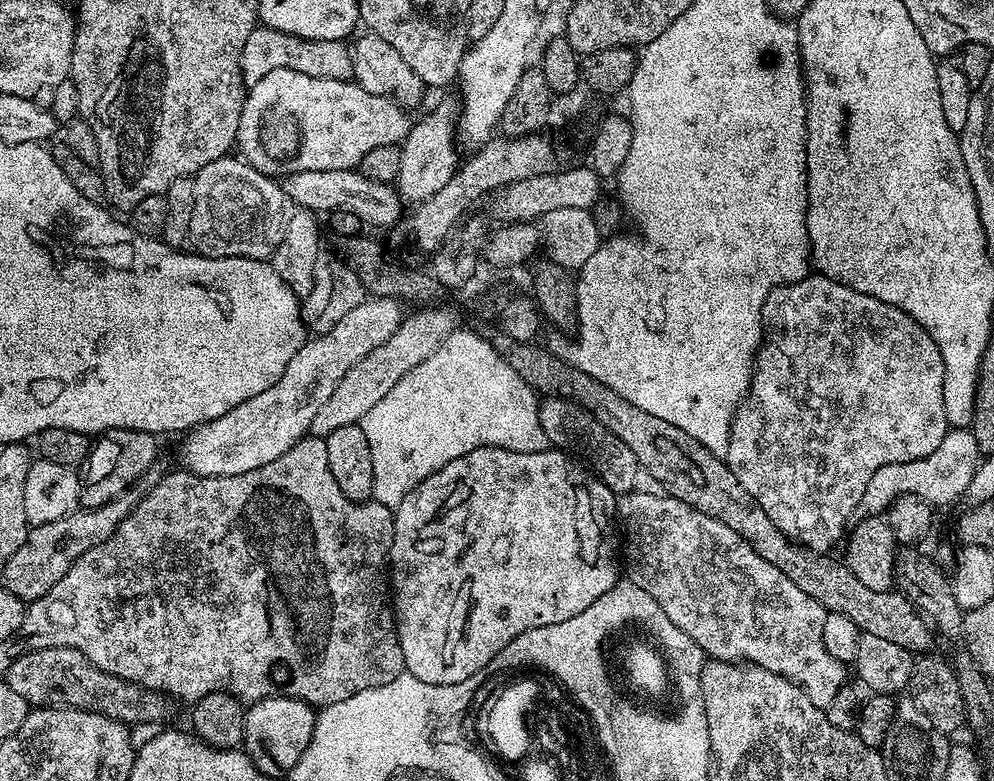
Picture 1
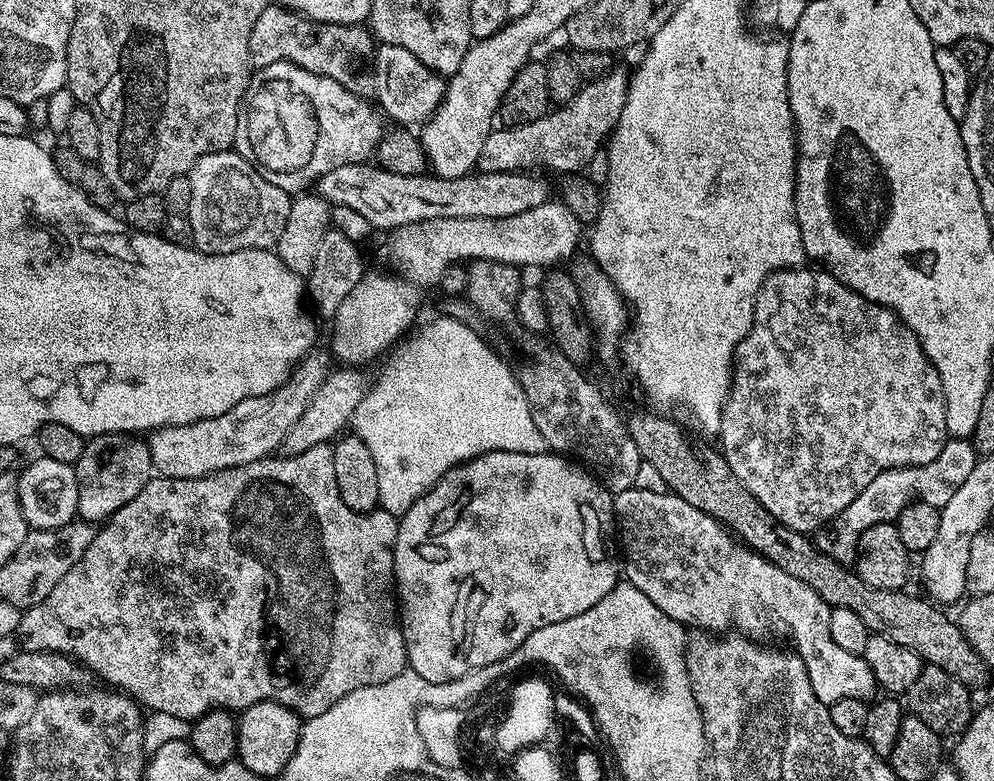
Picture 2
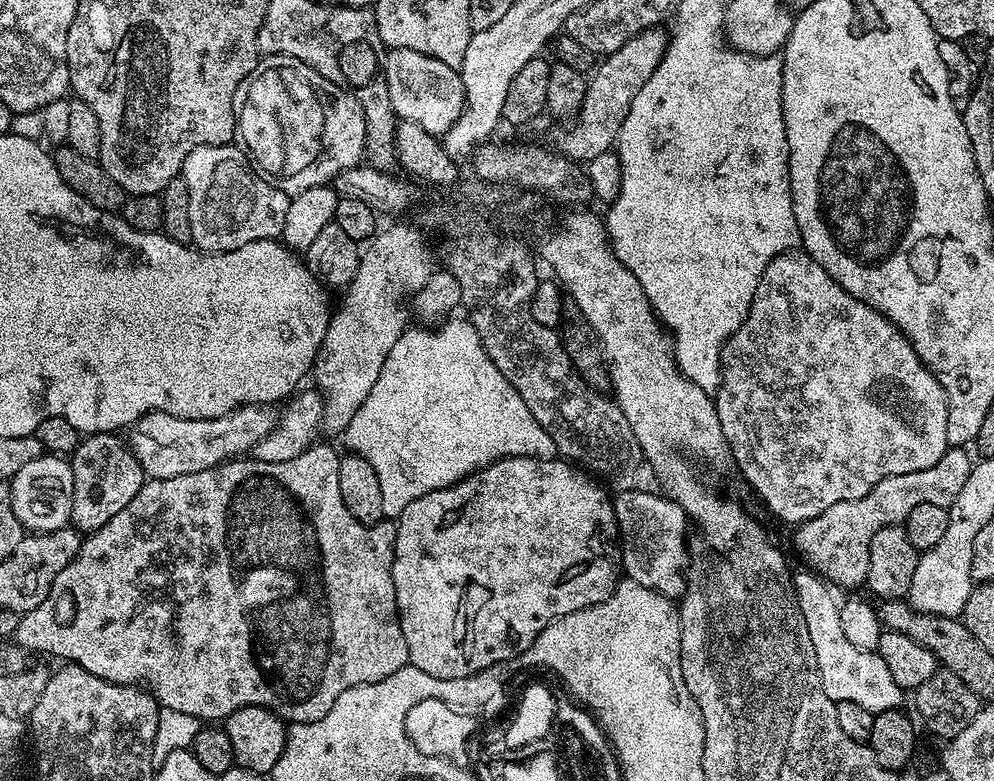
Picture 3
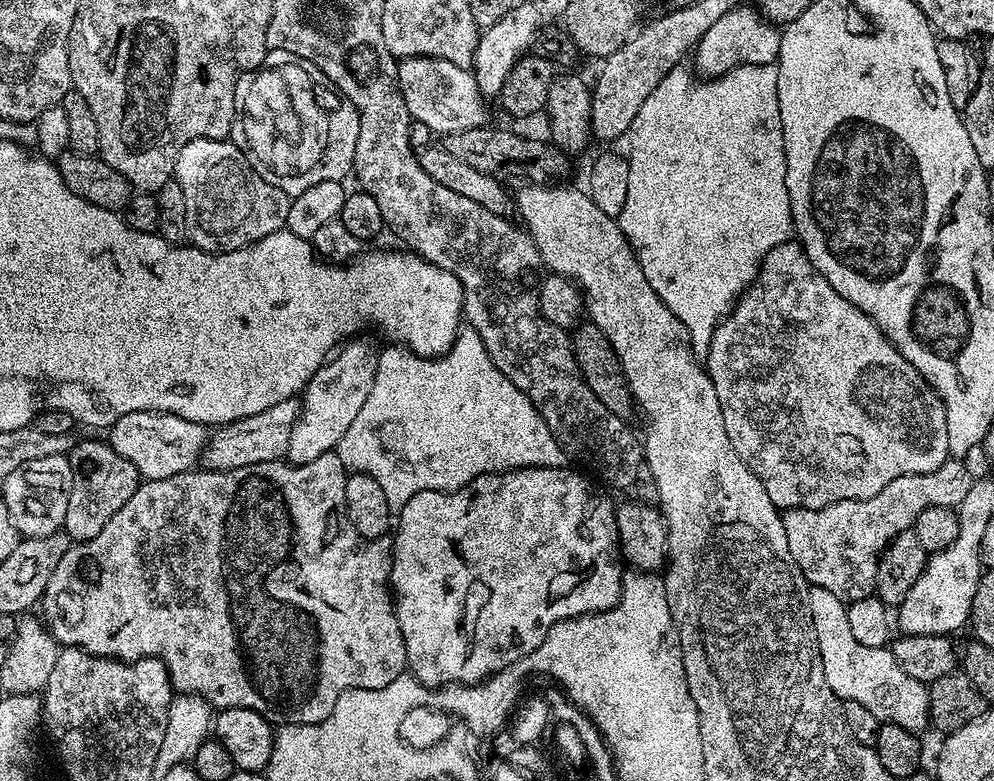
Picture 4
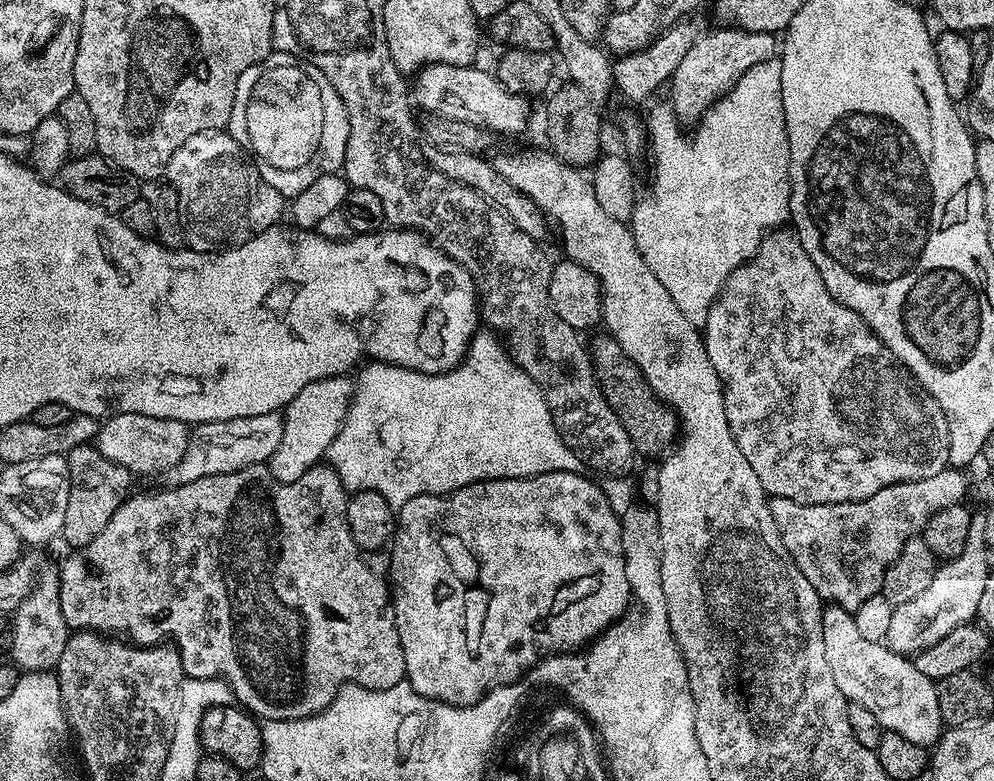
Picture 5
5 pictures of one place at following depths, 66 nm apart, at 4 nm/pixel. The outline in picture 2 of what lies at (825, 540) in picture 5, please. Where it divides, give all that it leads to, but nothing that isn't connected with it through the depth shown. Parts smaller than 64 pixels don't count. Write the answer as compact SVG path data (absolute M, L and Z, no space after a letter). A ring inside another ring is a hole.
M949 438L942 446L942 454L934 458L934 462L909 468L891 468L878 474L878 478L874 478L874 482L870 482L870 486L866 486L866 490L862 490L862 494L858 494L858 498L854 498L854 502L850 502L850 506L846 506L846 510L837 515L827 529L828 555L839 564L851 565L856 559L858 542L862 534L870 530L870 526L894 522L900 517L904 507L916 500L933 504L938 509L943 508L946 502L950 502L950 498L954 498L958 486L962 486L962 482L970 478L970 470L974 470L977 459L978 453L972 447L971 439Z

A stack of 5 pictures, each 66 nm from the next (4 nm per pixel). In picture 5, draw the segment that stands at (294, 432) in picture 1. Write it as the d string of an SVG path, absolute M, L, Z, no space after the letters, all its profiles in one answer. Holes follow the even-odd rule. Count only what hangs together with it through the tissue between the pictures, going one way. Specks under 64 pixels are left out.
M118 412L101 423L94 447L102 454L106 454L110 462L118 462L118 466L126 466L126 470L137 477L152 476L155 472L167 473L169 468L179 462L182 454L186 454L189 435L189 425L182 423L181 420Z

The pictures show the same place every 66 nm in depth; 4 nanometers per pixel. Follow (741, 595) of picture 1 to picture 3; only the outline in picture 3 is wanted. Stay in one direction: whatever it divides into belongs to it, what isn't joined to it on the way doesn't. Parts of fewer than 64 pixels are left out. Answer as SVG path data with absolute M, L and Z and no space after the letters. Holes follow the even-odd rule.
M640 491L617 492L614 496L619 567L627 579L663 596L679 598L684 594L685 569L690 564L688 515L684 513L682 506L678 506L678 502L669 500L667 495L659 491ZM808 570L803 571L797 571L794 576L796 603L800 605L806 630L810 630L810 642L814 646L814 658L824 693L831 700L858 702L858 706L873 714L900 708L906 692L891 676L886 662L877 651L858 650L858 646L847 640L846 634L842 634L840 604L832 597L833 589L821 577Z

